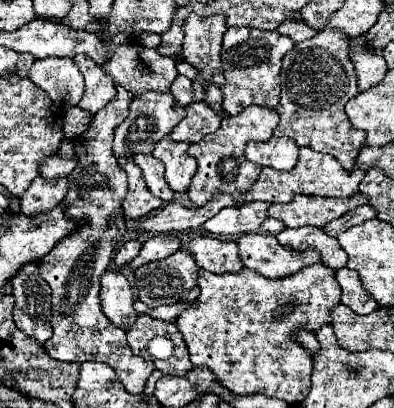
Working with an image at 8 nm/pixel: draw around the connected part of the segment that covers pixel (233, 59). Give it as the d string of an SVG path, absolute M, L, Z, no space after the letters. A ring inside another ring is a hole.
M227 28L223 36L223 72L225 72L225 86L223 92L223 110L227 114L239 114L251 104L275 108L279 104L279 72L281 72L281 58L293 48L295 44L281 36L277 30L267 32L259 28Z

